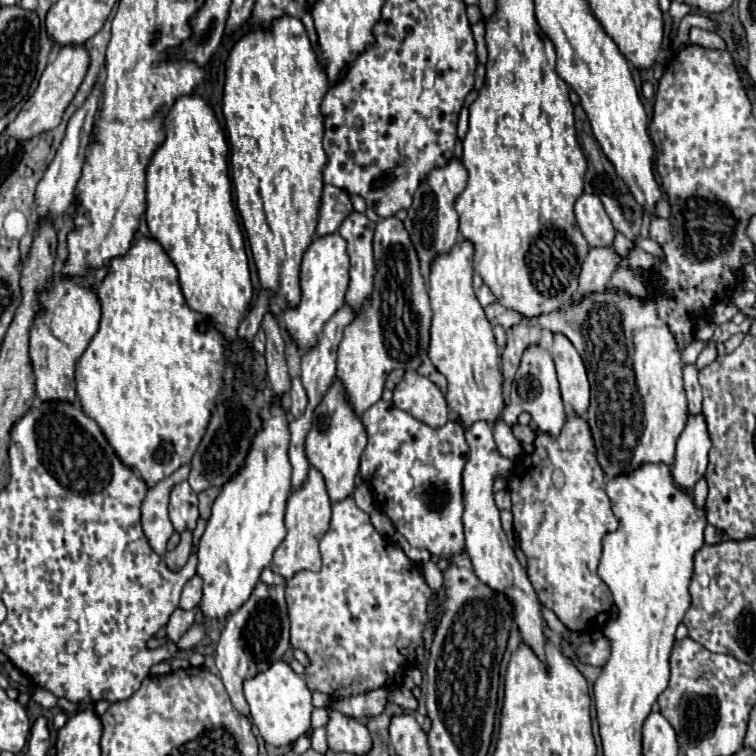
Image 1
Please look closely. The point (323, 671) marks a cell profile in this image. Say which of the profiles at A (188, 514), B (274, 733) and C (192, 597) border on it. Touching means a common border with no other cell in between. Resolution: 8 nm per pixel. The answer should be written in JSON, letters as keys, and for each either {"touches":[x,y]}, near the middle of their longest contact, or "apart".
{"A":"apart","B":{"touches":[306,683]},"C":"apart"}

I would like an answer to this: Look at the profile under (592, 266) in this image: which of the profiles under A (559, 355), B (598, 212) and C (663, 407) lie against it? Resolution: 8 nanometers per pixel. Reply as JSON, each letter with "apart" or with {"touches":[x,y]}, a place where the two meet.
{"A":"apart","B":{"touches":[601,246]},"C":{"touches":[588,292]}}

